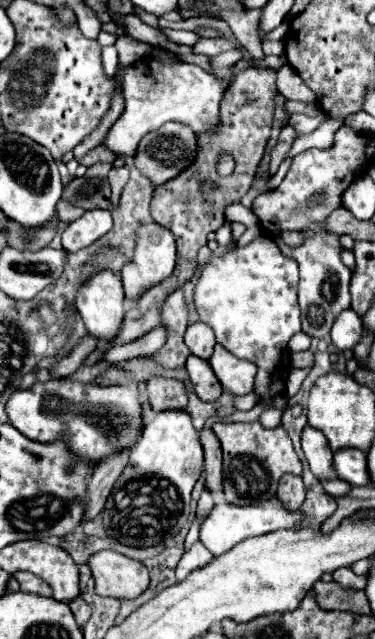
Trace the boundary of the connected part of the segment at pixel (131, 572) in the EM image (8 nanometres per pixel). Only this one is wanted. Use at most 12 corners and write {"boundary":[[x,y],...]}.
{"boundary":[[110,550],[90,558],[96,592],[132,600],[150,584],[142,562]]}

